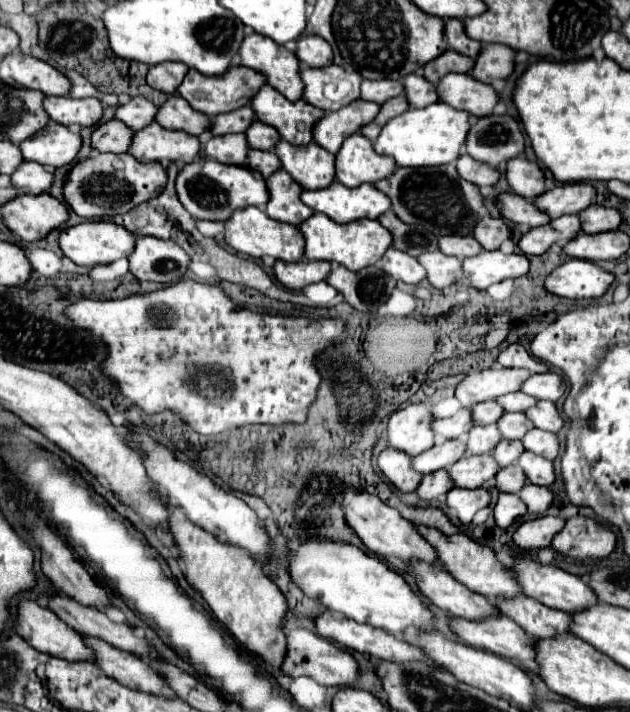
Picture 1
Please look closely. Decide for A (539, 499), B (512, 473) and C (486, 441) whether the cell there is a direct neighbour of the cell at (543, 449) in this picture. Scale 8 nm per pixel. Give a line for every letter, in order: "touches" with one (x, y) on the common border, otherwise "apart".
A: apart
B: apart
C: apart

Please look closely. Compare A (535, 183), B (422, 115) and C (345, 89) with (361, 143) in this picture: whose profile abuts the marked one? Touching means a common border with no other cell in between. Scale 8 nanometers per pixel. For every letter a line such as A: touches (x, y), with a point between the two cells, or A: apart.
A: apart
B: touches (385, 155)
C: apart

